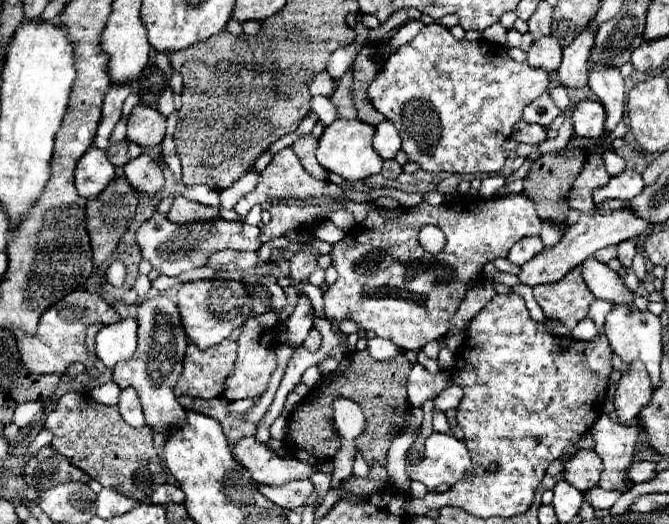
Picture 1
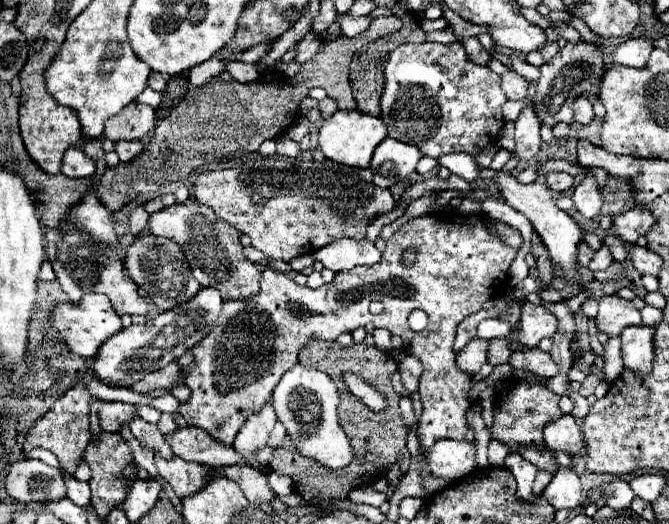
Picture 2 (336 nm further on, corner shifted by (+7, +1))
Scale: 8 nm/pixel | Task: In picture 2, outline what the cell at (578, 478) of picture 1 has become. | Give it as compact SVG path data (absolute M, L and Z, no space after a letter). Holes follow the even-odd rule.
M562 415L558 421L544 427L544 441L550 451L578 455L584 451L582 429L572 415Z

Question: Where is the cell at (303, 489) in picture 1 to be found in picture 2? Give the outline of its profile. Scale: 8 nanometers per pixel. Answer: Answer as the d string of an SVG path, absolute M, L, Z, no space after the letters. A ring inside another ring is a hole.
M230 465L224 469L224 475L228 479L236 481L240 485L240 489L244 491L246 499L252 503L272 501L276 497L276 493L268 487L266 473L260 469L254 469L250 465Z

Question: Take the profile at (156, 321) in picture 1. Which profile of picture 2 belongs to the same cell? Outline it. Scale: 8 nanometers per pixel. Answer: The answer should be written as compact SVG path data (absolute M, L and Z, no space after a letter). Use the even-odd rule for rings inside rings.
M156 455L156 467L160 477L164 477L172 485L174 493L180 499L200 491L206 485L208 475L212 473L208 467L184 461L176 455L172 459L160 459L160 455Z

